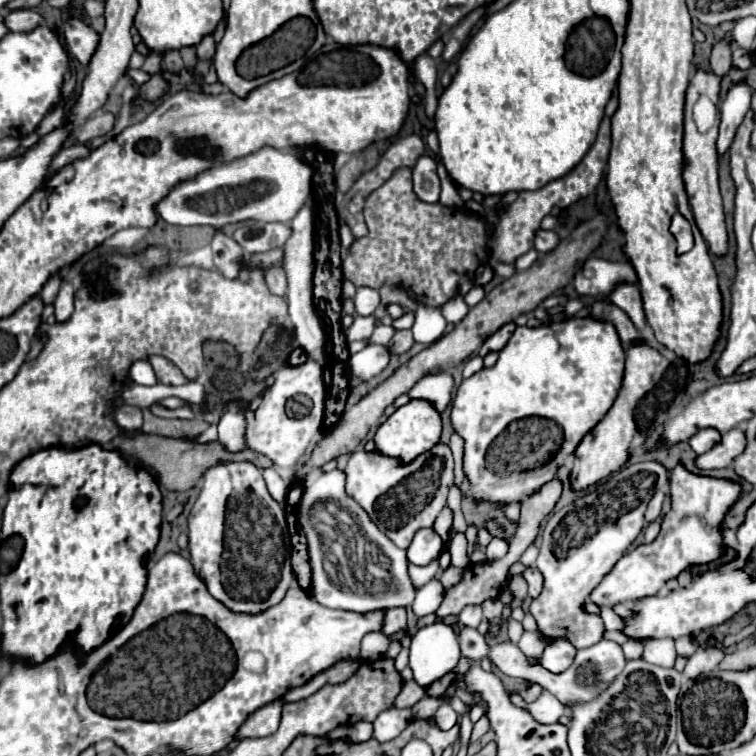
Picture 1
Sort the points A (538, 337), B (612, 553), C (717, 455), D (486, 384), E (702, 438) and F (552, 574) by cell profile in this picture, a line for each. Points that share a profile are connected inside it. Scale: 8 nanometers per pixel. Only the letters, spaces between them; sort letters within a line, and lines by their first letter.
A D
B F
C
E

